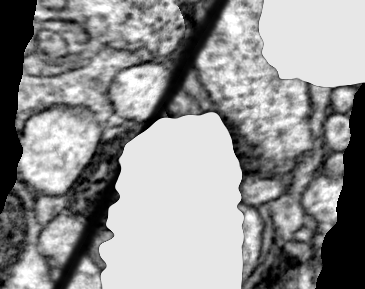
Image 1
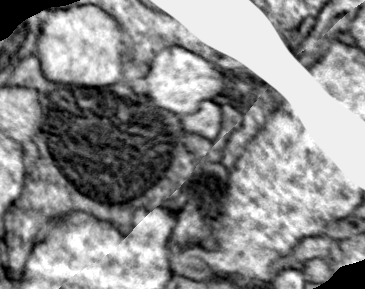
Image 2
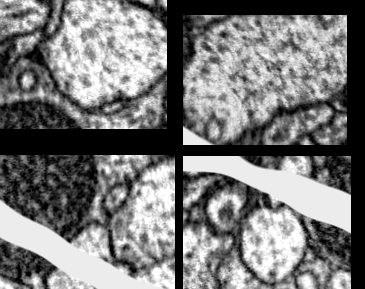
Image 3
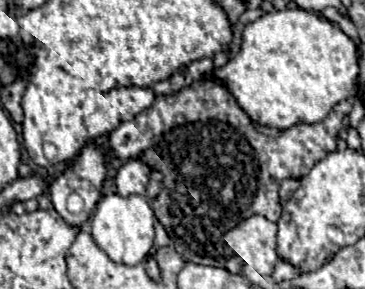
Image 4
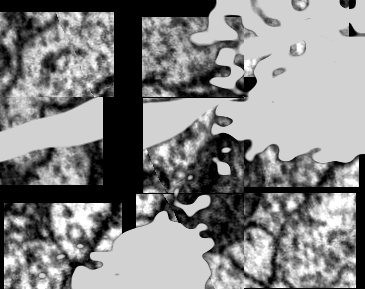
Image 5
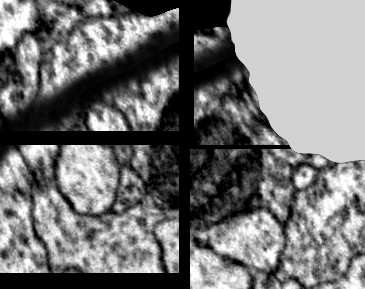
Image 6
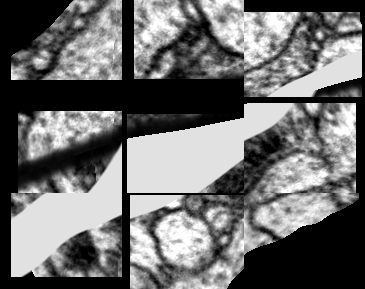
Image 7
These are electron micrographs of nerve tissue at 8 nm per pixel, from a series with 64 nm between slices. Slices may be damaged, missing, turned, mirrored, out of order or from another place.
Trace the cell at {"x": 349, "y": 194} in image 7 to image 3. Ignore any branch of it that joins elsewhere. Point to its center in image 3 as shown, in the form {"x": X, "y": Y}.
{"x": 43, "y": 177}

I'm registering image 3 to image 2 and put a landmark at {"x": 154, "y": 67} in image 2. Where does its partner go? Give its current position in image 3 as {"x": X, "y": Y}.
{"x": 294, "y": 267}

